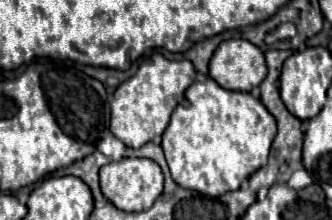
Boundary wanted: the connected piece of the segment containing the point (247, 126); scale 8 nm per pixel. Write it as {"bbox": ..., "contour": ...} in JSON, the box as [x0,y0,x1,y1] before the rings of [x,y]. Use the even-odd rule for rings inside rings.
{"bbox":[161,77,277,197],"contour":[[[209,77],[199,83],[195,81],[187,89],[185,97],[189,103],[175,107],[171,121],[163,133],[163,143],[161,143],[173,181],[177,185],[181,185],[183,189],[191,189],[191,191],[203,193],[207,197],[221,197],[227,191],[239,189],[243,179],[247,179],[257,169],[267,165],[269,149],[271,149],[273,137],[277,133],[275,117],[265,109],[265,105],[259,99],[251,97],[251,93],[227,91]]]}

